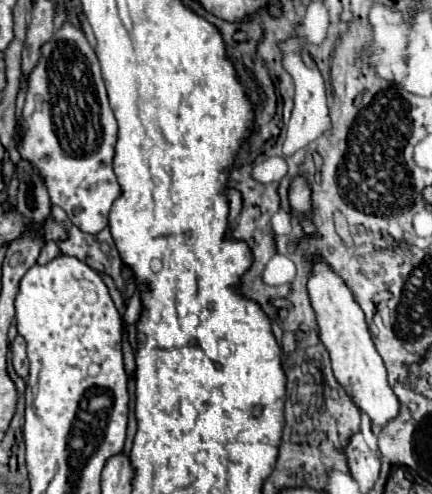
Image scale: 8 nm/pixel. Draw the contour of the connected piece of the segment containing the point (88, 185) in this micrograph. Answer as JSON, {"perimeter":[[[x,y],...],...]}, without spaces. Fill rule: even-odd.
{"perimeter":[[[65,21],[41,47],[39,63],[27,77],[27,97],[19,121],[17,149],[21,159],[29,161],[45,181],[51,203],[59,205],[73,225],[91,235],[97,235],[107,227],[109,209],[121,195],[121,187],[115,179],[115,173],[111,171],[111,155],[115,153],[115,115],[111,115],[111,107],[107,107],[107,91],[103,87],[97,55],[81,27],[71,21]]]}

